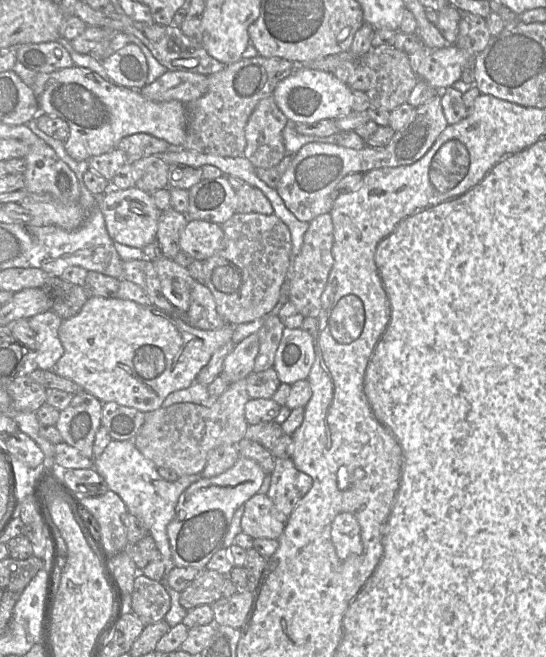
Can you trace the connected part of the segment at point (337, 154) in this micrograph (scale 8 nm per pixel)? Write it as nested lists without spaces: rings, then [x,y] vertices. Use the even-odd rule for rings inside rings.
[[[438,93],[434,98],[416,108],[414,120],[403,130],[395,132],[391,142],[385,147],[365,145],[362,149],[356,150],[336,143],[305,144],[293,155],[292,162],[283,174],[276,191],[299,221],[310,223],[317,216],[330,213],[335,201],[333,190],[346,175],[364,174],[378,168],[411,165],[429,151],[447,126],[441,97]]]

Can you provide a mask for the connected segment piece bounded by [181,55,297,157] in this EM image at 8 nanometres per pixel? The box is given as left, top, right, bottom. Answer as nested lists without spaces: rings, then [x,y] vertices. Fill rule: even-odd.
[[[256,56],[226,65],[221,71],[208,75],[208,90],[187,104],[186,139],[181,149],[201,154],[238,157],[246,147],[245,127],[258,103],[273,92],[277,84],[296,69],[291,61],[278,57]]]

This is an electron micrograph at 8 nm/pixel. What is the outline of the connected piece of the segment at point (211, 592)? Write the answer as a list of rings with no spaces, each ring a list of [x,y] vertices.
[[[204,569],[180,593],[180,604],[187,610],[202,605],[212,605],[223,597],[226,575],[215,570]]]

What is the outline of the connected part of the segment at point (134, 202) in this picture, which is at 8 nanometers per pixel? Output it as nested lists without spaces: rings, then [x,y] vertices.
[[[136,187],[109,190],[98,198],[98,208],[105,220],[107,232],[114,242],[143,249],[157,239],[158,220],[161,211],[157,208],[152,195]]]

